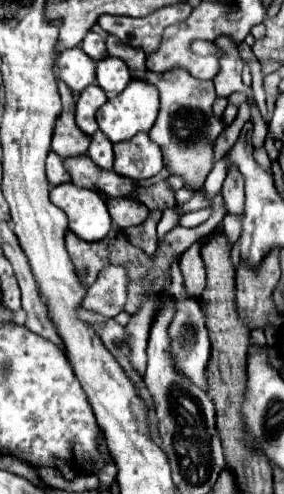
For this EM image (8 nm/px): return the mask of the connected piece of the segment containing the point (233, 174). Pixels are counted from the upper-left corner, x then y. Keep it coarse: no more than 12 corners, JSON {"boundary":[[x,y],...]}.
{"boundary":[[234,164],[222,186],[228,212],[244,210],[244,178]]}

